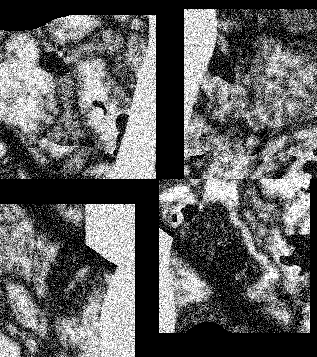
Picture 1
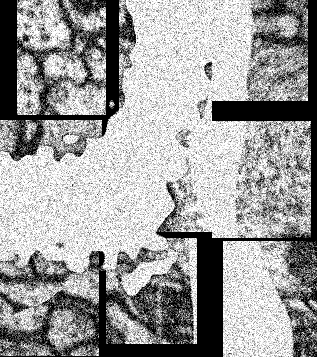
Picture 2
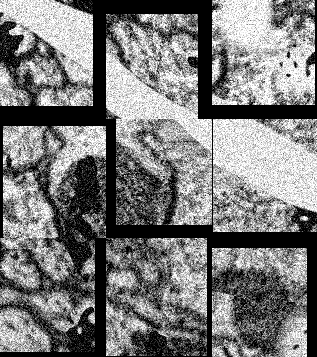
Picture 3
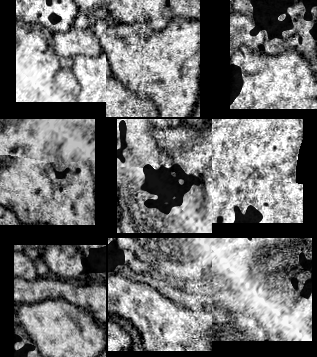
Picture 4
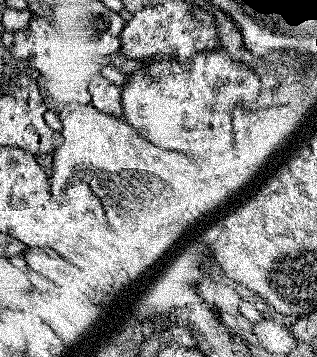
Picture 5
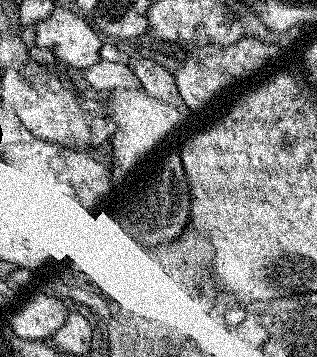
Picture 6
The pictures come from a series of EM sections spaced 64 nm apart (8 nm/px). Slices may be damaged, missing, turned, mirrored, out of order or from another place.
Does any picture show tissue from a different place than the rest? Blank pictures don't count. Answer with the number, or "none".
1

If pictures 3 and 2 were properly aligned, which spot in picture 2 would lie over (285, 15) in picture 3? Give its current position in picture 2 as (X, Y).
(296, 46)

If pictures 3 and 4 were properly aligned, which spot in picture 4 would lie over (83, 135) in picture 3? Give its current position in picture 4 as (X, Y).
(99, 85)

